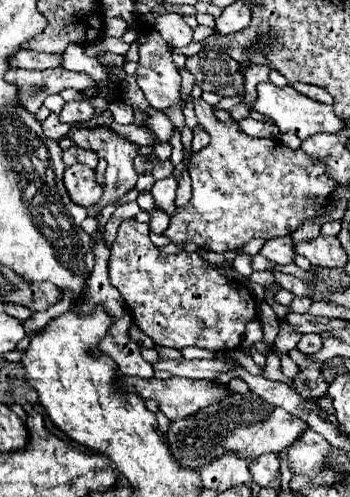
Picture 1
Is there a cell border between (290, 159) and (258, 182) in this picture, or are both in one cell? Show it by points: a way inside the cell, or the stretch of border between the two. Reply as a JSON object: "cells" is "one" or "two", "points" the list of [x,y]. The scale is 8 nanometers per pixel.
{"cells":"one","points":[[275,178]]}

